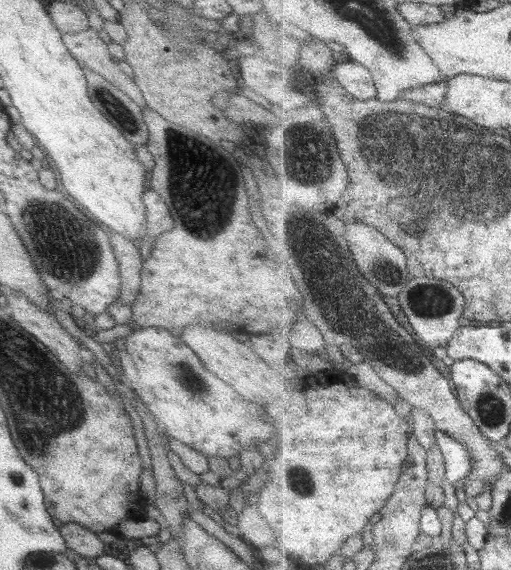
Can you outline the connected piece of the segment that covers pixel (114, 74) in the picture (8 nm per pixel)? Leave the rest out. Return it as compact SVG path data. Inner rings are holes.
M89 27L78 33L64 33L61 34L61 41L67 47L70 56L74 57L80 65L84 65L111 85L116 86L136 103L138 108L146 107L140 90L120 71L118 61L109 55L106 44L100 40L96 30Z

